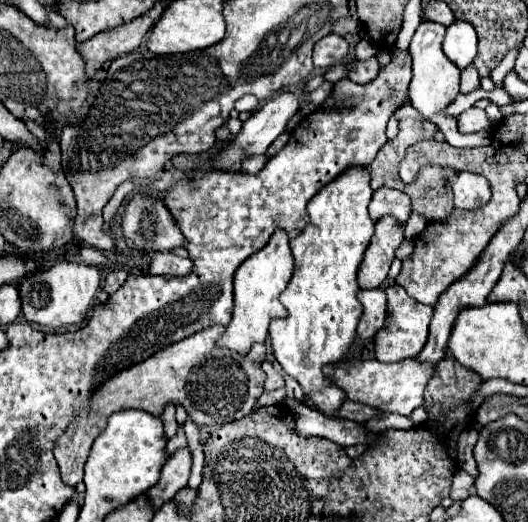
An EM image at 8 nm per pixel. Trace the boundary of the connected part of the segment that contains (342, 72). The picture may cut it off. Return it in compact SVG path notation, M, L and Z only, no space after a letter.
M340 63L340 65L332 67L332 69L328 69L328 71L324 73L326 81L334 83L334 81L340 81L340 79L346 79L346 77L348 77L348 67L352 67L352 63Z

